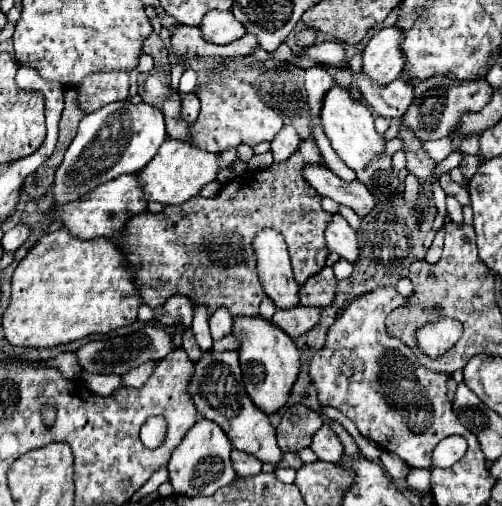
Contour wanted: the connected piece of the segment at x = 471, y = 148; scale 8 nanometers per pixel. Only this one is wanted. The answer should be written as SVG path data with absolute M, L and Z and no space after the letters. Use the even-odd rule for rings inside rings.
M472 135L471 137L467 137L467 139L465 139L465 141L463 141L461 144L461 153L479 156L479 135Z

